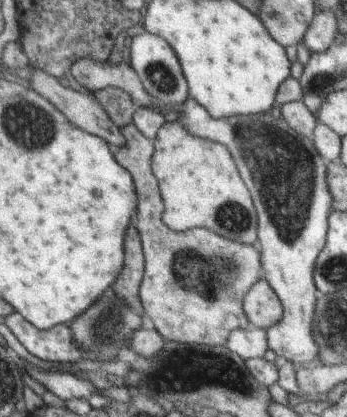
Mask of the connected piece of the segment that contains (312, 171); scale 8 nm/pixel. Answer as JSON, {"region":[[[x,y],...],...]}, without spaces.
{"region":[[[83,58],[76,61],[71,69],[73,77],[81,86],[90,90],[91,93],[113,86],[125,90],[137,106],[153,108],[163,112],[168,117],[175,117],[185,126],[185,130],[193,136],[212,140],[227,147],[237,168],[252,194],[255,210],[258,216],[258,239],[261,244],[261,266],[264,279],[271,290],[275,292],[281,301],[283,318],[275,326],[266,330],[268,349],[277,354],[283,360],[289,360],[295,368],[319,364],[319,347],[313,338],[313,317],[315,316],[317,293],[319,290],[314,283],[314,270],[319,252],[323,250],[326,243],[328,218],[331,211],[331,192],[327,188],[327,167],[323,164],[321,156],[315,148],[312,139],[297,134],[283,117],[274,118],[270,111],[263,114],[252,114],[243,116],[223,117],[220,119],[211,118],[211,115],[189,97],[181,106],[168,107],[161,100],[153,98],[141,84],[137,72],[130,64],[121,62],[116,66],[107,63],[98,63],[91,58]]]}

